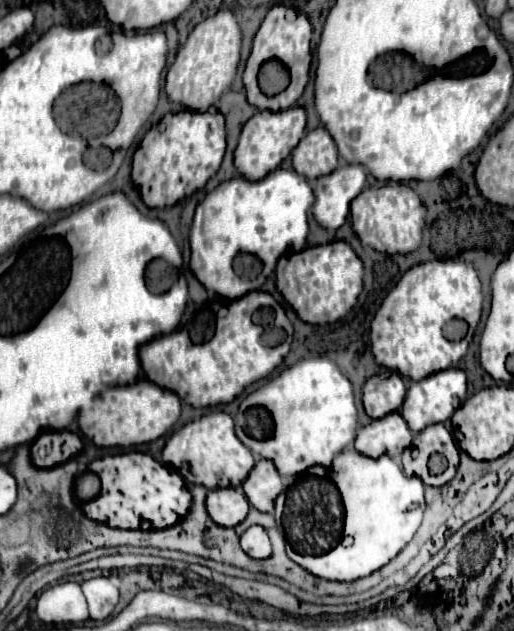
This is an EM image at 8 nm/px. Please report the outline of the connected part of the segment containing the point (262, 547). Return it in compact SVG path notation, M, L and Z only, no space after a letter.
M251 526L241 536L241 548L251 558L269 558L271 556L271 544L269 536L263 526Z

